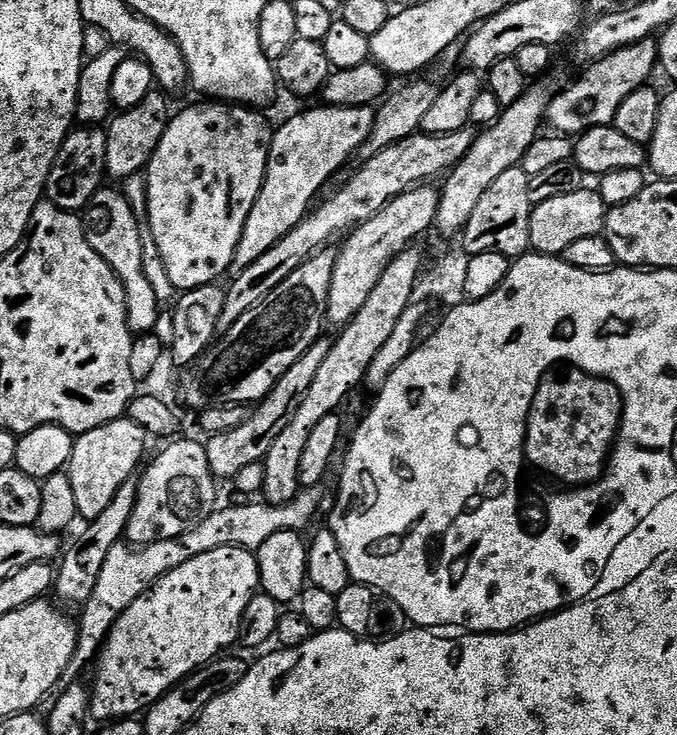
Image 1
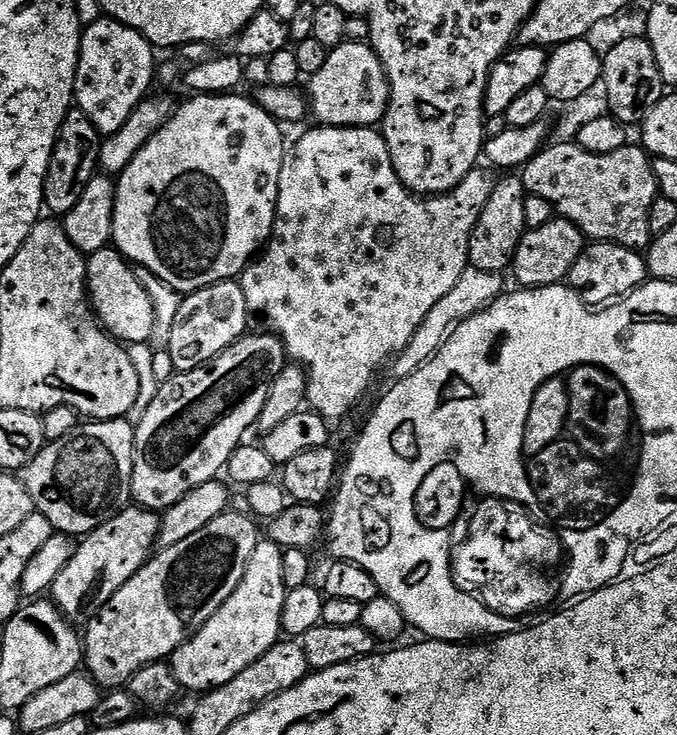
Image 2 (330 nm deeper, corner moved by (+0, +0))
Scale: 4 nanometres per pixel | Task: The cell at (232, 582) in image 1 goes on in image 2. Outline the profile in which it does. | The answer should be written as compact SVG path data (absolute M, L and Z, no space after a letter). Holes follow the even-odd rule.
M261 539L250 558L250 566L246 566L246 574L238 590L234 590L230 598L226 598L214 618L195 629L180 649L172 653L172 672L181 689L188 691L189 688L195 694L210 692L242 674L246 666L258 662L258 658L262 658L262 654L266 654L266 650L270 650L270 646L281 639L280 618L288 593L282 578L283 557L283 548L270 539Z

